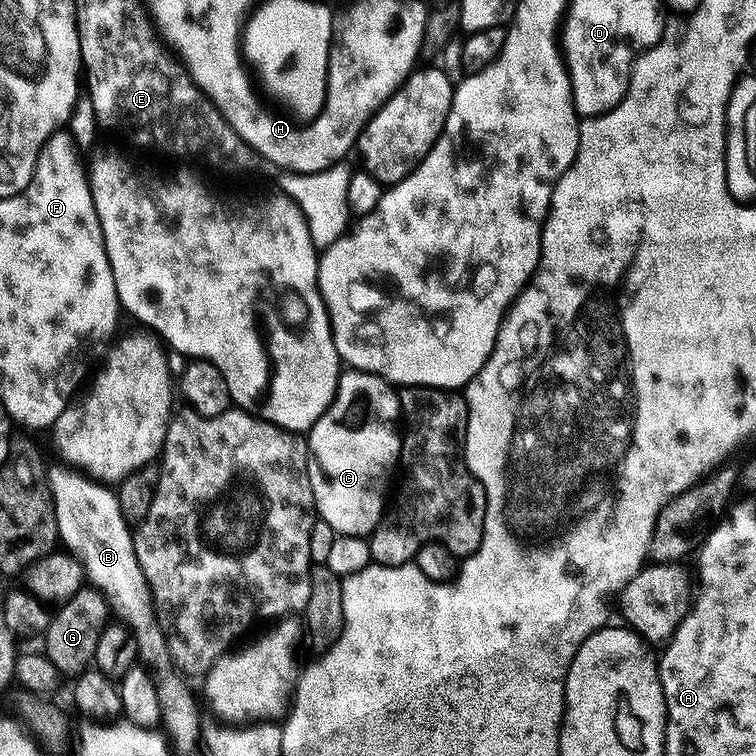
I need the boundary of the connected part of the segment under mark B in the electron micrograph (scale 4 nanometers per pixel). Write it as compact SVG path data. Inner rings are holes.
M62 462L57 463L49 469L47 468L46 479L55 506L56 534L59 543L65 544L63 547L81 561L87 583L108 597L111 611L115 615L117 612L120 615L117 617L132 629L136 638L136 651L139 659L141 661L146 660L144 662L150 665L158 675L157 688L163 729L165 727L168 730L167 735L174 742L176 740L182 747L186 748L195 737L196 739L199 737L202 728L198 718L198 708L192 698L191 690L188 689L189 681L183 675L177 673L172 658L168 655L168 639L164 637L164 631L157 621L156 609L152 603L152 591L148 589L142 568L138 566L138 554L134 554L133 529L130 527L130 521L122 514L121 507L118 506L116 492L113 489L110 490L109 485L93 480L87 473L71 465Z

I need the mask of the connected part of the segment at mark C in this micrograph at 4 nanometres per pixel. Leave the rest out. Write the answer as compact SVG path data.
M348 370L340 377L340 385L336 388L336 397L332 400L332 405L324 411L322 418L318 418L318 422L314 422L314 426L308 429L306 433L310 453L308 458L308 473L310 474L310 486L314 490L314 504L319 519L326 521L336 531L337 536L352 535L367 538L380 525L380 520L386 511L384 495L388 492L388 479L392 476L392 467L395 464L397 467L398 461L400 460L400 446L402 443L402 436L398 431L398 421L400 419L400 398L397 389L393 385L383 380L381 376L375 376L369 372Z

